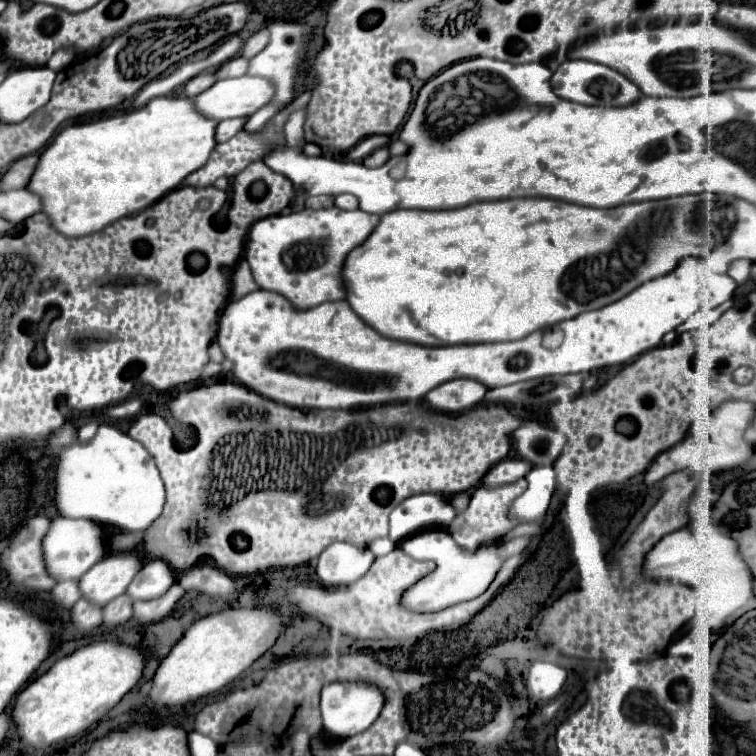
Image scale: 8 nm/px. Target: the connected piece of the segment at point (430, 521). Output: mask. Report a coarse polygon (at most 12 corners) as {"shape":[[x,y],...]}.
{"shape":[[417,494],[389,516],[389,538],[447,528],[455,510],[445,496]]}

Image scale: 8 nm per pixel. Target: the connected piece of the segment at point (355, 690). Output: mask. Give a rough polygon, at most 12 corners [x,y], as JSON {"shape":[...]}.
{"shape":[[365,682],[321,690],[323,730],[343,740],[367,730],[383,694]]}

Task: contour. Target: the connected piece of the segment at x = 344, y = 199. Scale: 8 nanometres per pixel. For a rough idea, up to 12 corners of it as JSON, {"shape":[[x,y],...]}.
{"shape":[[353,194],[335,196],[335,206],[343,210],[359,208]]}

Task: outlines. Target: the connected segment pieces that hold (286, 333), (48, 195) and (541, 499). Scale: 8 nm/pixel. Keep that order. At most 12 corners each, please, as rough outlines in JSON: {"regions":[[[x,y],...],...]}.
{"regions":[[[687,256],[563,342],[427,348],[345,300],[229,300],[235,382],[293,408],[353,410],[629,364],[735,280]],[[191,98],[63,128],[27,190],[59,234],[133,216],[201,168]],[[533,466],[529,488],[511,502],[509,516],[539,522],[555,490],[551,466]]]}

